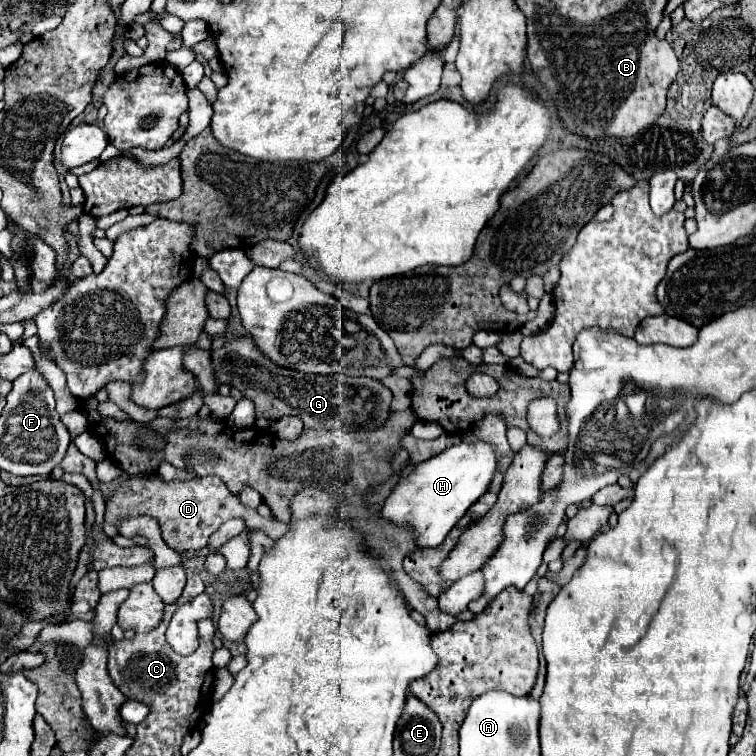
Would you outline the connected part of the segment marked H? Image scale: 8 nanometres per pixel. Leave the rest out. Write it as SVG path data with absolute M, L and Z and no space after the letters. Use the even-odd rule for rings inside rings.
M479 436L473 442L455 444L417 464L409 476L401 478L391 496L385 500L381 514L397 526L413 526L419 546L439 546L457 520L467 512L467 508L489 490L495 472L497 456L493 442Z

